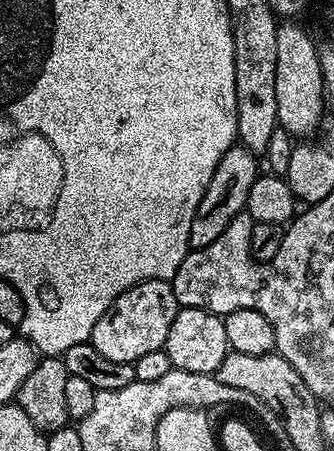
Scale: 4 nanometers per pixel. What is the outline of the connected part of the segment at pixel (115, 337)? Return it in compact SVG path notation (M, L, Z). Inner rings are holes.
M155 278L139 282L134 288L122 292L122 296L118 296L114 304L102 312L102 320L94 324L90 345L98 348L98 352L102 352L102 356L107 356L109 360L134 363L138 356L163 350L177 309L171 281Z

